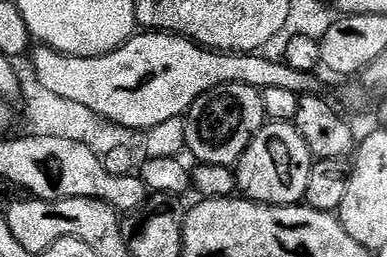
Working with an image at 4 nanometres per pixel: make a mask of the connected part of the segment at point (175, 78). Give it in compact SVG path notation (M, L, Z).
M139 32L129 39L124 46L113 52L93 56L92 58L75 58L71 54L57 52L51 46L36 45L30 51L31 66L35 69L34 81L46 91L61 96L62 99L76 101L85 105L99 118L106 122L124 126L137 131L149 131L157 128L157 124L165 124L165 120L183 118L187 109L205 92L225 84L245 84L262 92L265 88L286 88L297 95L314 94L320 88L316 75L312 72L297 72L297 68L289 68L286 62L271 58L262 58L262 53L229 54L218 50L209 50L206 46L182 38L180 34L166 32Z

